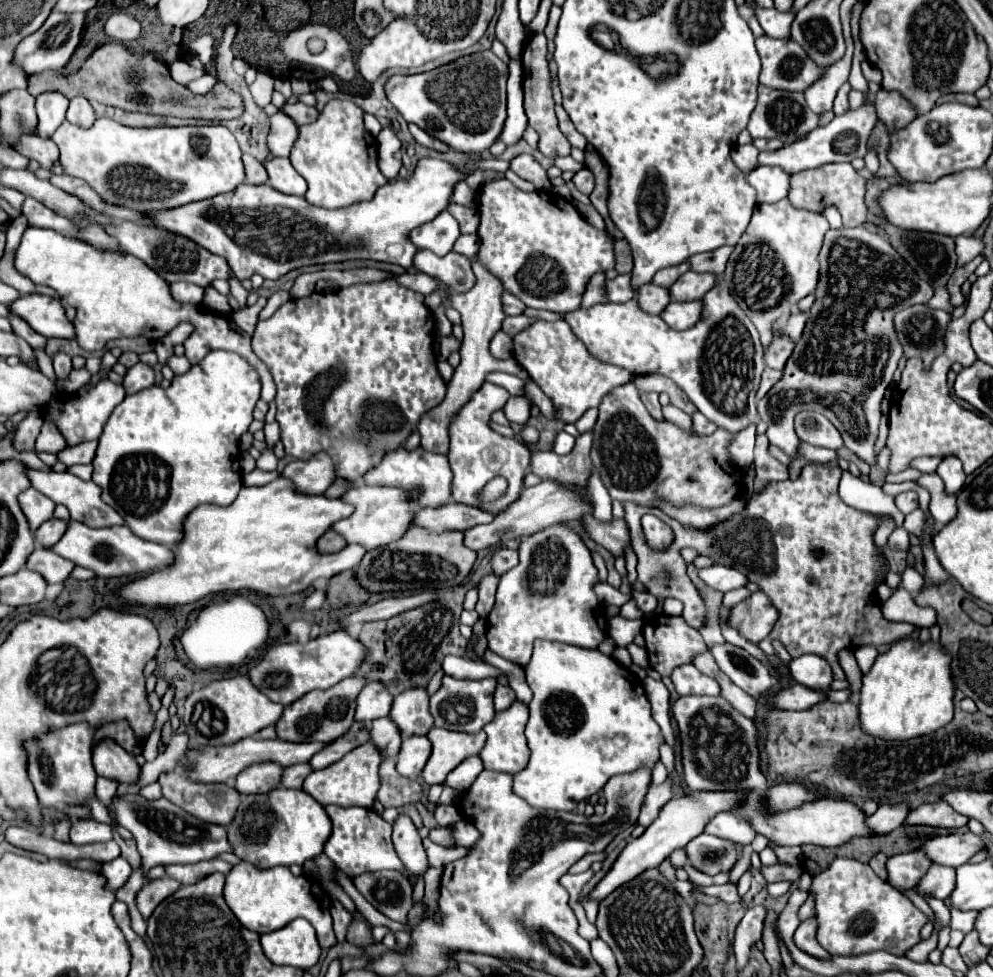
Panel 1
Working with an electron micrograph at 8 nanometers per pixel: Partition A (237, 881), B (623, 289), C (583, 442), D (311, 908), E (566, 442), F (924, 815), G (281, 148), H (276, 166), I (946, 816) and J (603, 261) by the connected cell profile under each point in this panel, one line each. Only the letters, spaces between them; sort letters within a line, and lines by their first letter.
A D
B
C
E
F I
G
H
J

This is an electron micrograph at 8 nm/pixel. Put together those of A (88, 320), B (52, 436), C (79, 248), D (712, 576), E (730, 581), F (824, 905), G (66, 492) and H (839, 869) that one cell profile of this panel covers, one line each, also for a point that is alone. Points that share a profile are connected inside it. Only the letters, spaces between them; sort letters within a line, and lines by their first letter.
A C
B
D E
F H
G

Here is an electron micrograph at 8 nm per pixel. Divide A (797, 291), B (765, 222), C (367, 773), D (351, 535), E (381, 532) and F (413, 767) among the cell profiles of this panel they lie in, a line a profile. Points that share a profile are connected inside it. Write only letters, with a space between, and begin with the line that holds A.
A B
C
D E
F

